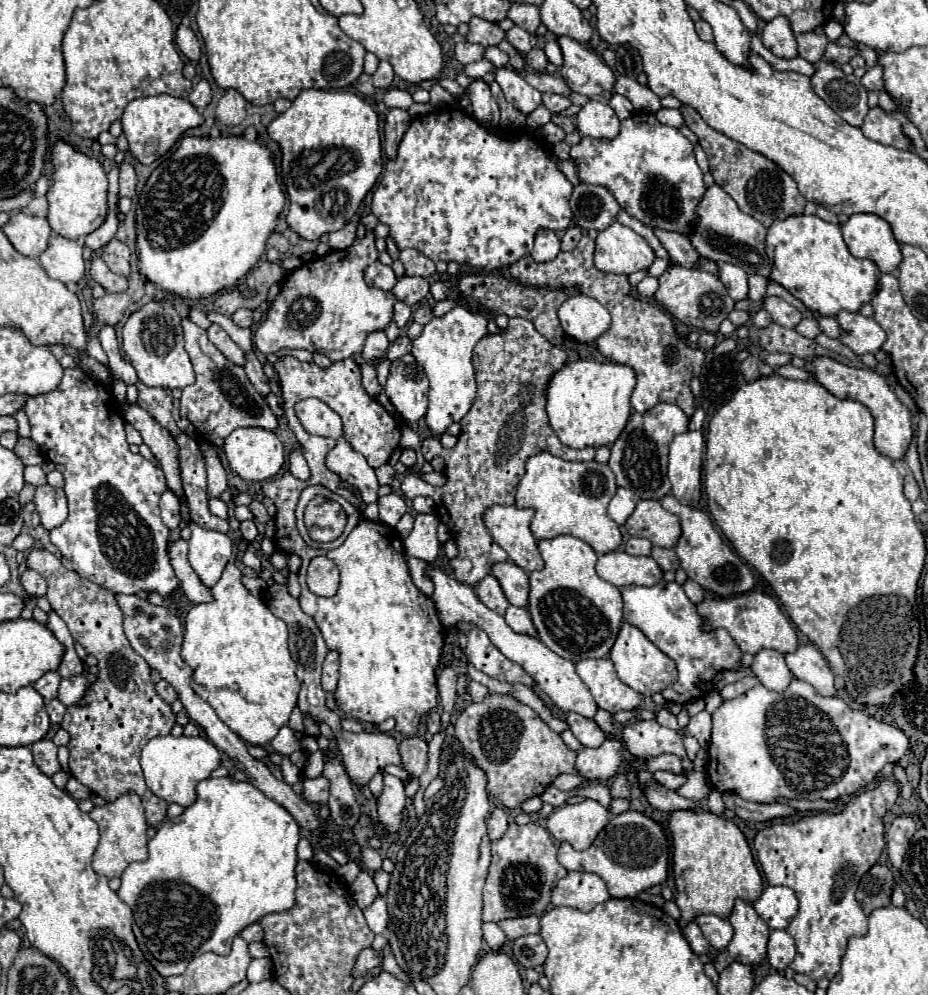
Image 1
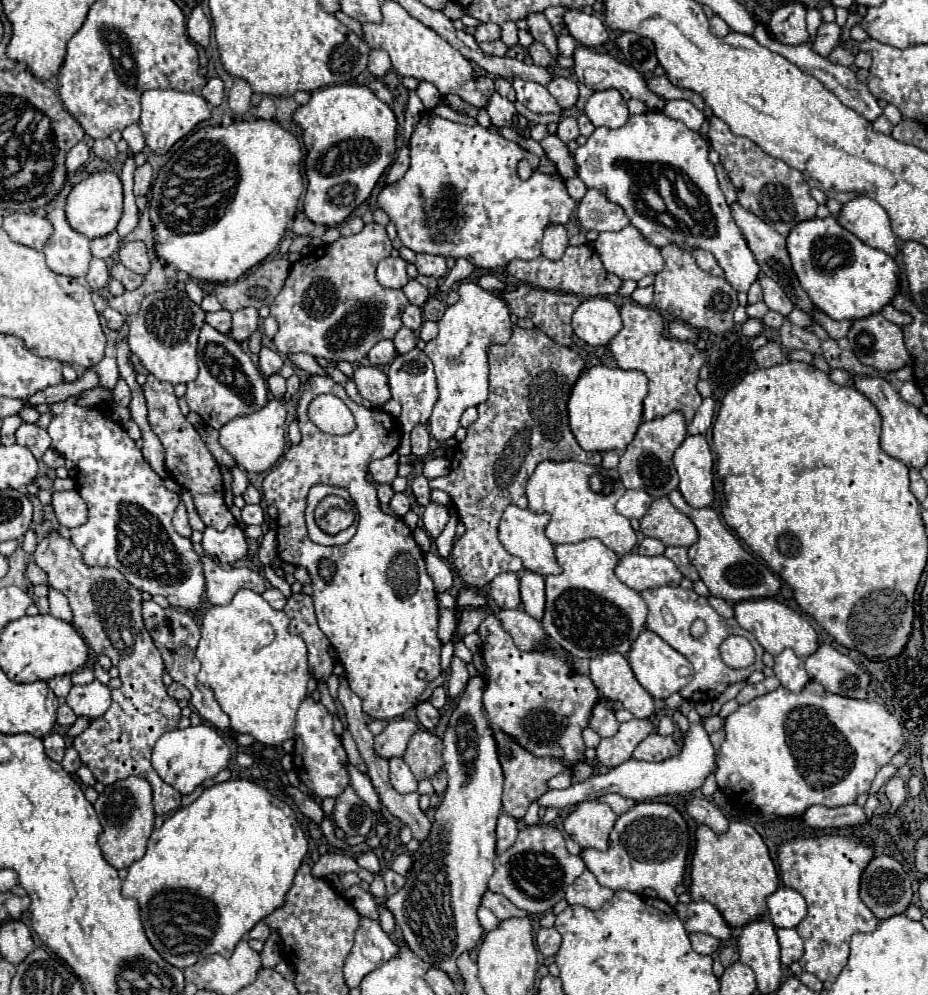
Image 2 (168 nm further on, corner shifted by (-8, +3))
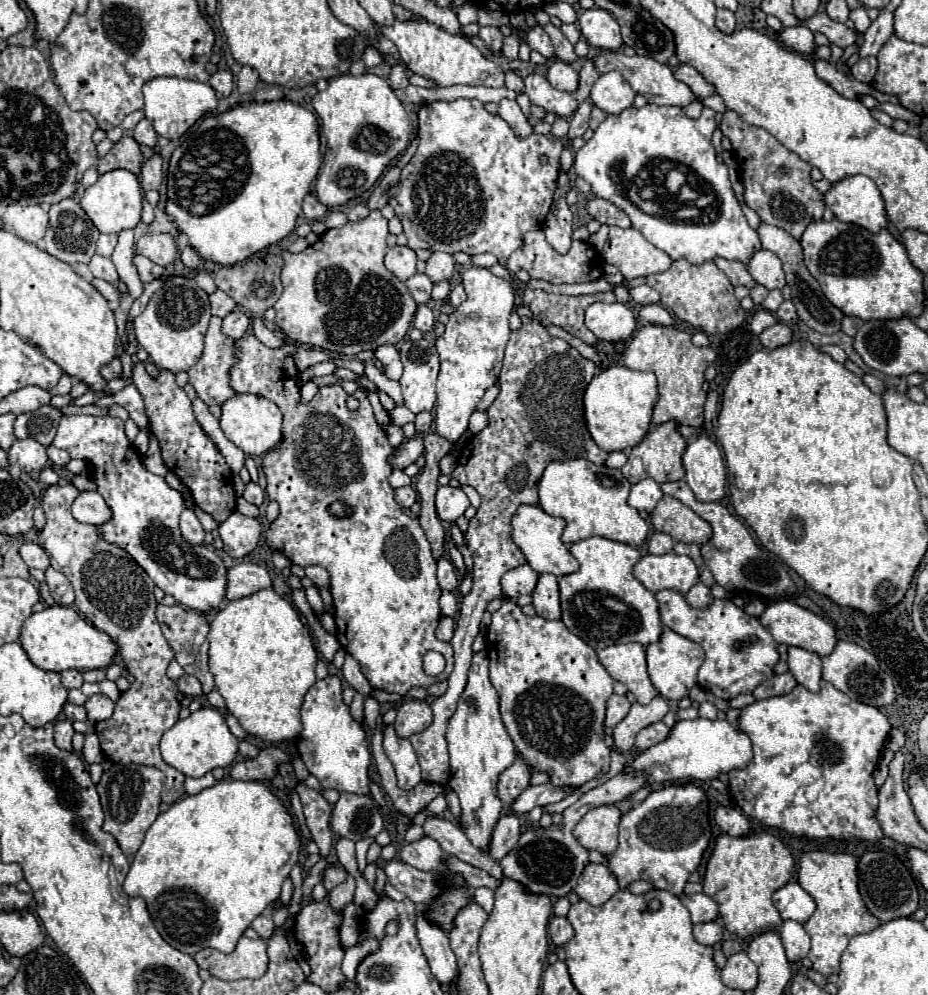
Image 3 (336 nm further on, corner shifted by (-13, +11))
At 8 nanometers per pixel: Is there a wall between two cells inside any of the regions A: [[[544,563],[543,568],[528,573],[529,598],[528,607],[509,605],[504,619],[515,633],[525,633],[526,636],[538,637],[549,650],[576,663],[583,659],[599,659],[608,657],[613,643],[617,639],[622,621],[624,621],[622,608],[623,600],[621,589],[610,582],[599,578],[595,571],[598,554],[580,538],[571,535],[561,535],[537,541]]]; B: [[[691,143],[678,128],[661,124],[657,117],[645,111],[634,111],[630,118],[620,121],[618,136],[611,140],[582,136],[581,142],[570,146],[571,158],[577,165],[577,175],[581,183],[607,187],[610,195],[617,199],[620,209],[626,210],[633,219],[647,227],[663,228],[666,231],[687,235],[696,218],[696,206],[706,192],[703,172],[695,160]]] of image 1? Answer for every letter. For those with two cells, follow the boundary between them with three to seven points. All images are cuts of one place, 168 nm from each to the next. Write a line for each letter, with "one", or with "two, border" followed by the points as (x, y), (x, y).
A: two, border (528, 607), (533, 627), (538, 636)
B: one

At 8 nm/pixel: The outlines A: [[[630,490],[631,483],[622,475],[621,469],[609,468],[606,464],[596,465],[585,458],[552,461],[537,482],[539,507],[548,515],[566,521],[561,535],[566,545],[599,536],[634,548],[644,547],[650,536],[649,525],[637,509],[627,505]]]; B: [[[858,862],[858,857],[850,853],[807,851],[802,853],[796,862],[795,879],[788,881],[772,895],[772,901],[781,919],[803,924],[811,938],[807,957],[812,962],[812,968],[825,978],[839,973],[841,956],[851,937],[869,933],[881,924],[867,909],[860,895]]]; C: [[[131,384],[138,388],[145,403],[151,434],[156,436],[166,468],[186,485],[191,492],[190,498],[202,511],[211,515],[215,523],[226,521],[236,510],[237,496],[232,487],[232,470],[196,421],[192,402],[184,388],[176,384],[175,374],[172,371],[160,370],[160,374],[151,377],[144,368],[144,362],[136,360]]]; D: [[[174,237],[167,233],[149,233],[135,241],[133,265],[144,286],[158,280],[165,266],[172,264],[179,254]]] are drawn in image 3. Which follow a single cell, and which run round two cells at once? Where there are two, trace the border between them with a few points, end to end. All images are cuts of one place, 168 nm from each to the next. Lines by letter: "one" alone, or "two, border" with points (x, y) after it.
A: one
B: two, border (795, 878), (797, 883), (815, 903), (813, 912), (803, 924)
C: one
D: two, border (135, 254), (141, 254), (156, 264), (164, 266)

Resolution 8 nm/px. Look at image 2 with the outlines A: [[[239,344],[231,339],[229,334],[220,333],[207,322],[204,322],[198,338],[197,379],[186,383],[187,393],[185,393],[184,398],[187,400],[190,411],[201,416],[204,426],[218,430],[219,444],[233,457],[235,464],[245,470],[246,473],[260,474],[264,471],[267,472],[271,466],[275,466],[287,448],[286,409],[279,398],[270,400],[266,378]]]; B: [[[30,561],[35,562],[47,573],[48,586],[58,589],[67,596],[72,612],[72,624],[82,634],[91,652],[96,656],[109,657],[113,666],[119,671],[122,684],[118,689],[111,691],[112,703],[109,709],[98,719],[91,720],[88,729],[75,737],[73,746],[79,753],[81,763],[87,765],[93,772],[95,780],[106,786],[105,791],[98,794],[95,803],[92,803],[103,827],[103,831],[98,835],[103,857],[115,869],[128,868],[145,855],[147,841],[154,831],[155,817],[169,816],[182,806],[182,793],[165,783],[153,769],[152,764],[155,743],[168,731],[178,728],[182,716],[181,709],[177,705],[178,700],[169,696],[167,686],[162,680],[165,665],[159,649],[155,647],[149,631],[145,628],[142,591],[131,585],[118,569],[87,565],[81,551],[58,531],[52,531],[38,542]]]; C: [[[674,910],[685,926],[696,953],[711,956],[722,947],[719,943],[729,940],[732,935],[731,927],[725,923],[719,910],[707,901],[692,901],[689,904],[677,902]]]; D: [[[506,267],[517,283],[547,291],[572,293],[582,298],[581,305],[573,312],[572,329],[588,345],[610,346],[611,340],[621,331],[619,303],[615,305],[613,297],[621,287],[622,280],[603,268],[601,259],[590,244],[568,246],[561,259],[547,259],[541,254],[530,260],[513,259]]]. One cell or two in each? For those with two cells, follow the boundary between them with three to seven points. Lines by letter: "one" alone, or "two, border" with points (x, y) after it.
A: two, border (270, 400), (255, 412), (240, 414), (231, 418), (218, 430)
B: two, border (106, 786), (119, 778), (131, 775), (144, 778), (152, 790), (151, 802), (156, 815)
C: two, border (688, 934), (695, 931), (707, 932), (720, 941)
D: two, border (612, 297), (599, 295), (583, 299)

